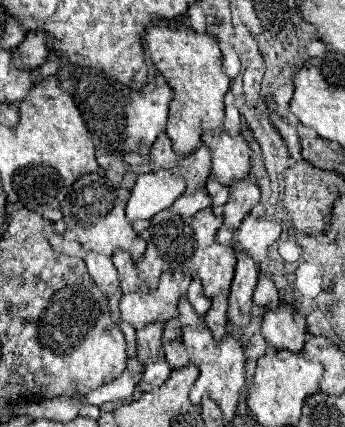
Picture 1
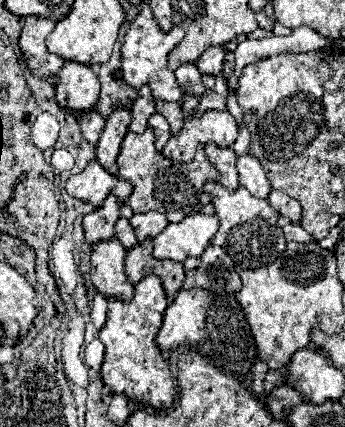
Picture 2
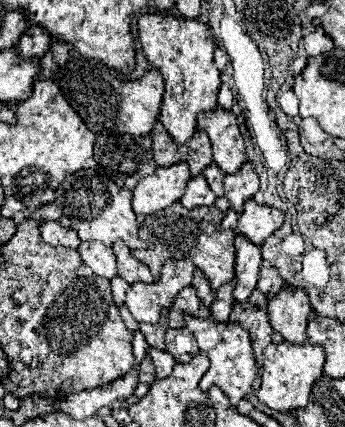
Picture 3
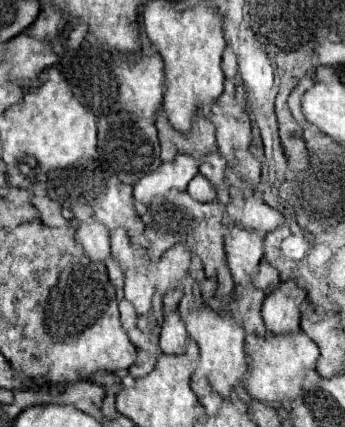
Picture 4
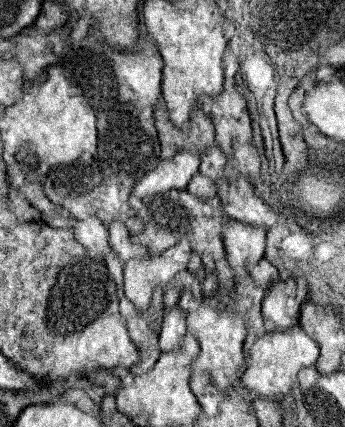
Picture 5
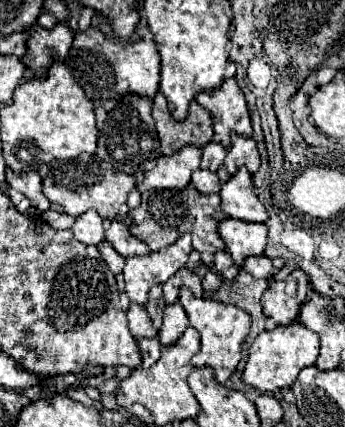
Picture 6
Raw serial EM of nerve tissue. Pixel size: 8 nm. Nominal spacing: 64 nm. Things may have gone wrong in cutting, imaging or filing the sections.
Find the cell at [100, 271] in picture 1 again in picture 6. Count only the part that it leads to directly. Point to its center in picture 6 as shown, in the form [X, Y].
[88, 229]

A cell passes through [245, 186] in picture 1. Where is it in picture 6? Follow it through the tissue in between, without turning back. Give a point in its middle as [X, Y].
[244, 152]

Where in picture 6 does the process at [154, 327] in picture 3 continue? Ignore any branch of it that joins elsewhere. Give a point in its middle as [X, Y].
[156, 304]

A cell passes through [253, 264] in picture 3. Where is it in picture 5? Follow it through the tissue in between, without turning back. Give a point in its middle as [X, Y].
[244, 245]

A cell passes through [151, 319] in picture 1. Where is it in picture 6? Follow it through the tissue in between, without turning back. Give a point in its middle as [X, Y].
[140, 273]

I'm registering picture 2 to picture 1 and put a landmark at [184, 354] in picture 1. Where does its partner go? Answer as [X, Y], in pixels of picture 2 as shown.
[181, 73]

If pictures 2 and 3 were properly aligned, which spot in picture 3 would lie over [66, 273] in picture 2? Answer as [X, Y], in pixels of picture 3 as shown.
[266, 135]

